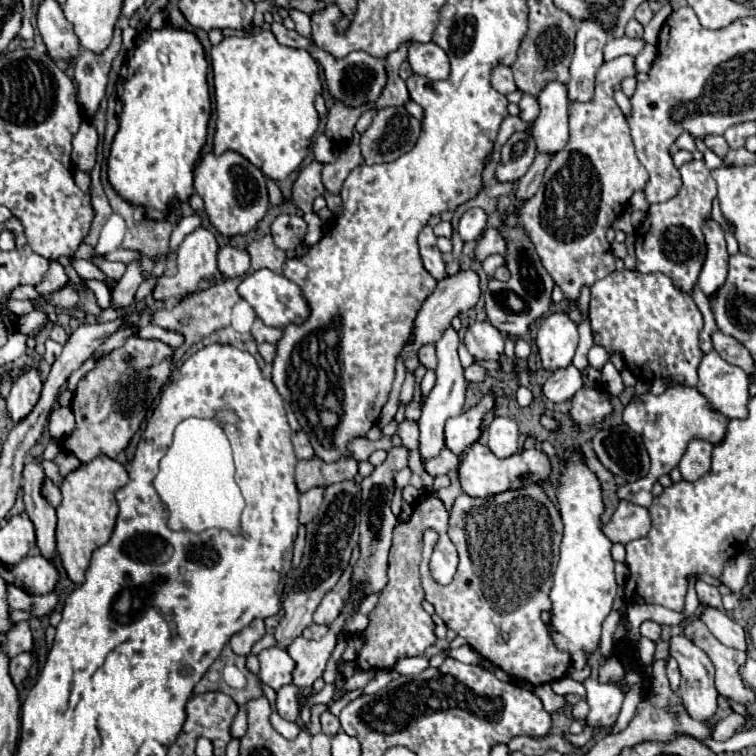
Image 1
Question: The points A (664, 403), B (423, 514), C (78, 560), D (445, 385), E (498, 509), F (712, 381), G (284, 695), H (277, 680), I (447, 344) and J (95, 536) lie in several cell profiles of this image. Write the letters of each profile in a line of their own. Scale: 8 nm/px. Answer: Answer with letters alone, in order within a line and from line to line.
A
B
C J
D I
E
F
G
H

